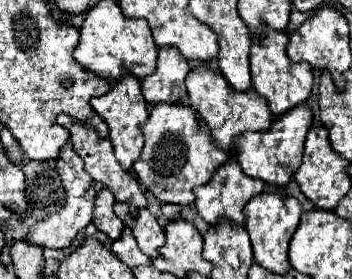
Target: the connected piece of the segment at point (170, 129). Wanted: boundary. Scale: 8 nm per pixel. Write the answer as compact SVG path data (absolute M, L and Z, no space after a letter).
M186 105L154 107L144 123L144 139L144 151L132 169L140 185L144 185L146 191L150 191L162 203L192 205L192 189L208 183L218 167L228 161L226 151L218 151L218 147L206 139L206 127L198 123L198 115L194 115Z

